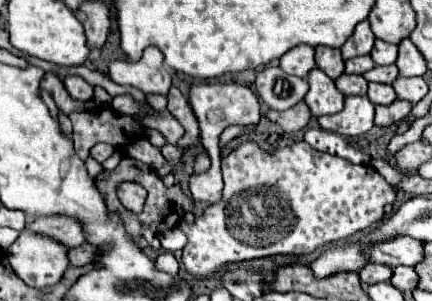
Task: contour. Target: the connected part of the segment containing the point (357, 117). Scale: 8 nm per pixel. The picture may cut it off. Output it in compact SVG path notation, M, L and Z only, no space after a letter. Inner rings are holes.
M348 96L344 110L320 116L318 124L322 130L330 130L340 136L362 136L374 126L374 104L368 96Z

